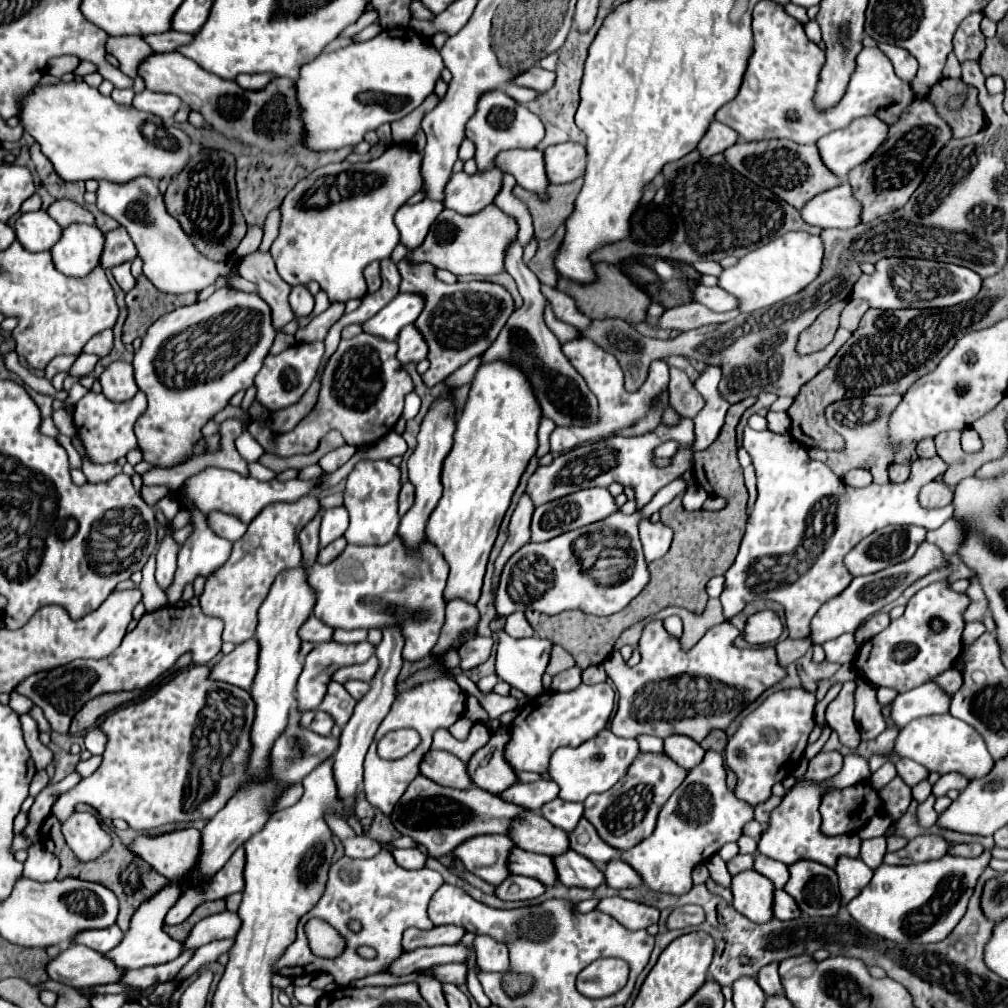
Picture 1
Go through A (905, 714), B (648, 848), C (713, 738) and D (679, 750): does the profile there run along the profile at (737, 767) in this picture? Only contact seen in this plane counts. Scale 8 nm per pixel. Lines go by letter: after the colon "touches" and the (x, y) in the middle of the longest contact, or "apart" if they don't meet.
A: apart
B: touches (742, 800)
C: touches (725, 745)
D: apart

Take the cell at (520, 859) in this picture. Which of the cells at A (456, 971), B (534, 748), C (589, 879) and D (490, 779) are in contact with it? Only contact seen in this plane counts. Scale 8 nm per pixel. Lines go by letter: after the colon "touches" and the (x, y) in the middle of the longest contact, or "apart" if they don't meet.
A: apart
B: apart
C: touches (554, 869)
D: apart

